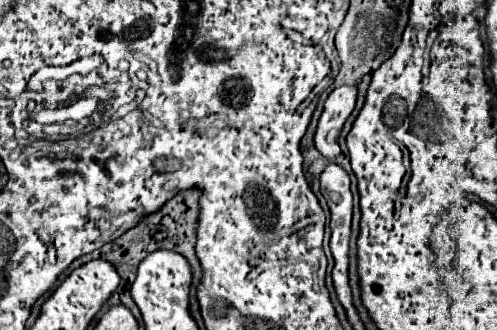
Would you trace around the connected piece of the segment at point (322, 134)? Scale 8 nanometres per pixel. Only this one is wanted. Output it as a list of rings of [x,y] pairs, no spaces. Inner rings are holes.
[[[342,85],[334,89],[324,103],[324,111],[318,119],[318,127],[314,135],[314,145],[328,159],[336,159],[340,155],[338,135],[344,121],[348,119],[348,115],[356,105],[356,93],[358,93],[356,87]]]

